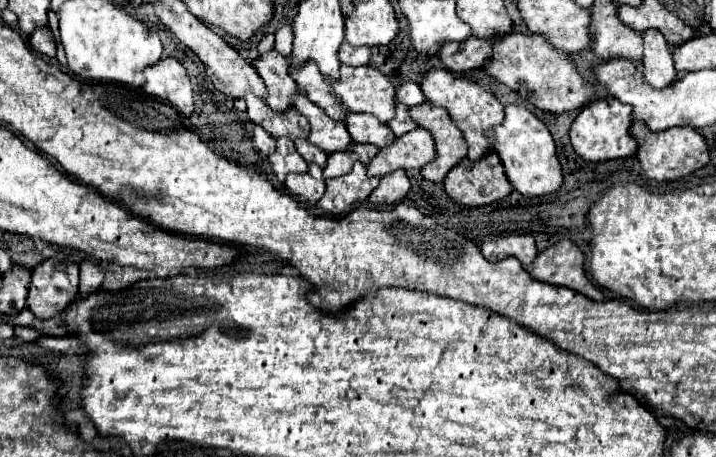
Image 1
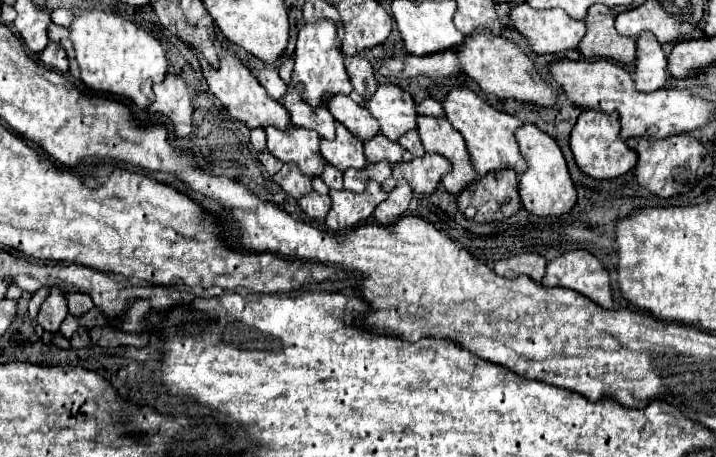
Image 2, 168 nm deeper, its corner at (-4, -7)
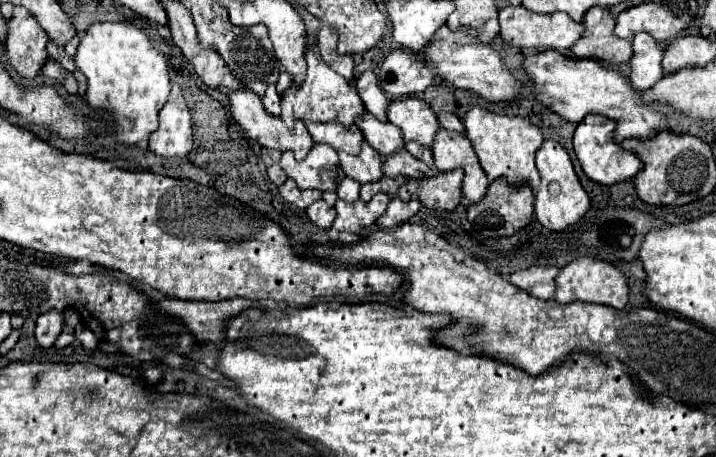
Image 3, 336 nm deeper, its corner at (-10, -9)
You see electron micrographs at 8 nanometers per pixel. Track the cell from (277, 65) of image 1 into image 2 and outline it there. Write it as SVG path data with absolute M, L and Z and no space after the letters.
M296 88L292 92L284 94L284 108L292 116L292 124L308 130L316 130L320 138L334 140L336 136L336 118L328 112L328 108L310 108L306 102L300 98L302 88Z

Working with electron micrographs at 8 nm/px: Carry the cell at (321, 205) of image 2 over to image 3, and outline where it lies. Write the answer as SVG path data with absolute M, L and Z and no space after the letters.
M318 200L312 206L308 206L306 214L320 228L330 228L332 222L334 222L334 218L336 218L336 210L332 206L328 206L324 200Z

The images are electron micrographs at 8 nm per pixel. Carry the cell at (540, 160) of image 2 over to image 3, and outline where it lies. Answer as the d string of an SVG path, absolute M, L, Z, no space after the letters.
M544 140L540 150L536 152L536 166L542 178L540 188L534 194L536 196L536 202L534 202L536 220L548 230L564 230L566 226L576 224L588 212L590 198L574 172L568 152L556 140Z

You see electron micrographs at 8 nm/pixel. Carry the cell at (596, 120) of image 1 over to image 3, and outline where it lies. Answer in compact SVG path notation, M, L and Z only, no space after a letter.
M586 116L574 132L574 152L582 164L582 170L590 180L598 184L624 182L634 178L636 172L642 170L642 162L632 152L626 152L620 144L614 142L614 130L616 130L614 120L606 116Z

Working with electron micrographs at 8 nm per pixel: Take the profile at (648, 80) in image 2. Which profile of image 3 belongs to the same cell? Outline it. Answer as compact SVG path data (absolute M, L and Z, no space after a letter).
M640 32L632 42L634 56L630 60L630 82L636 90L652 88L662 76L662 56L664 52L658 48L656 40L648 32Z

